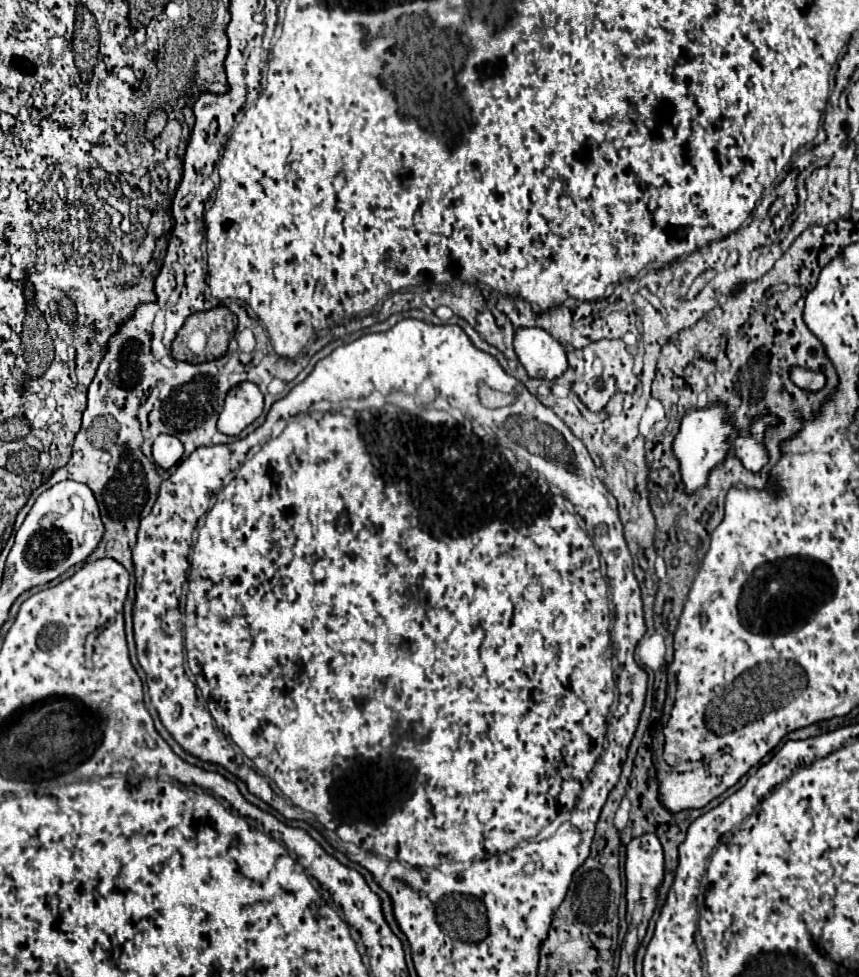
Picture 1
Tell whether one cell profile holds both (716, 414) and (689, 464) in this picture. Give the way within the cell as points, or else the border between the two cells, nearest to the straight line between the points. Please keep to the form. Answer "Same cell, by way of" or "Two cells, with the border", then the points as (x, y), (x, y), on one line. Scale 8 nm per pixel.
Same cell, by way of (700, 439)

